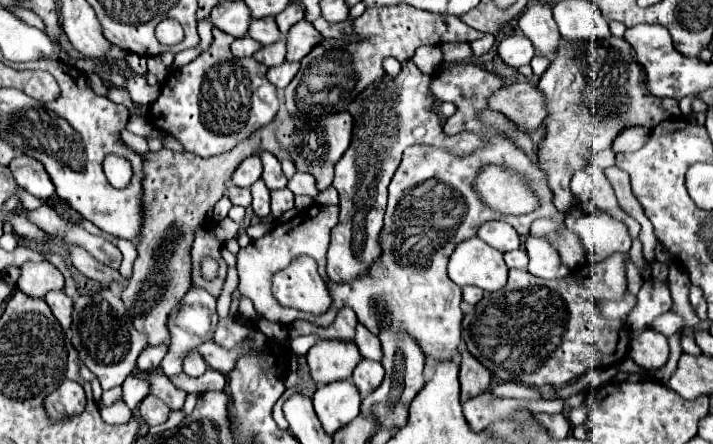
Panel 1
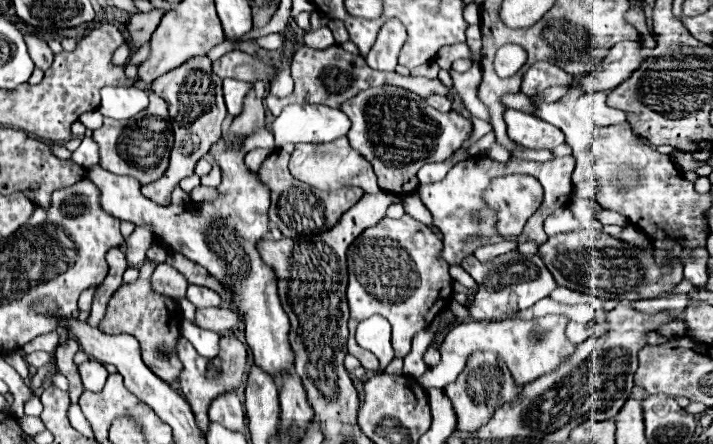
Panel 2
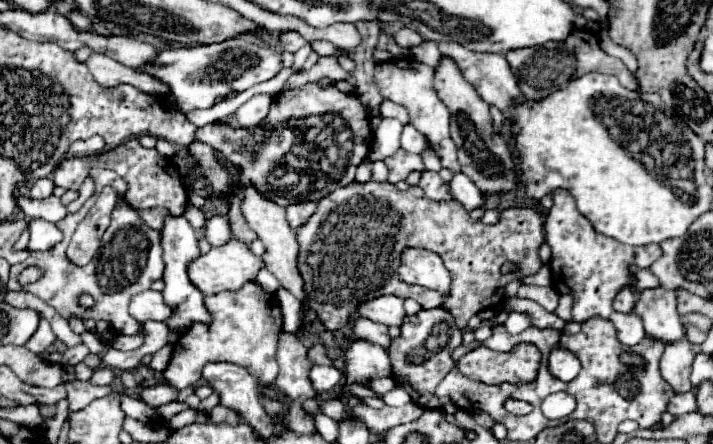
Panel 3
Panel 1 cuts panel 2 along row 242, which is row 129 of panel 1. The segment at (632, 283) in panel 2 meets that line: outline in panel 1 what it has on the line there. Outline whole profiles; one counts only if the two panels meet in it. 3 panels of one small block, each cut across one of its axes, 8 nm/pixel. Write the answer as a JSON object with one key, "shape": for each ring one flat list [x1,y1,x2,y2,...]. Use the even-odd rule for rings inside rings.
{"shape":[[610,36,604,40,560,44,556,58,538,82,546,98,548,116,544,120,546,136,538,142,536,152,536,166,546,174,558,212,566,212,572,204,570,180,576,170,586,168,586,152,610,148,614,138,626,128,644,126,652,130,664,120,682,116,676,100,646,98,644,84,644,68,634,60,632,46,624,38]]}

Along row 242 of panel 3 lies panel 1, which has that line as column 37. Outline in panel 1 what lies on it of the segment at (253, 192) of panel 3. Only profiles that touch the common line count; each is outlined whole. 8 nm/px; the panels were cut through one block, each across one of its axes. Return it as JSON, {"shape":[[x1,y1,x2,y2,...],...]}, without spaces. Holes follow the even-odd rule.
{"shape":[[26,262,22,266,22,274,20,274,20,280,16,286,32,298,44,298,50,290,64,288,64,276,50,262,40,262,40,264]]}

